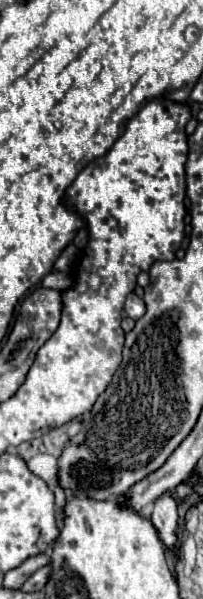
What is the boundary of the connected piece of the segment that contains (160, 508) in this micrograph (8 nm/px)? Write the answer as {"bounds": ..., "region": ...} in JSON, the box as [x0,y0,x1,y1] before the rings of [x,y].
{"bounds":[150,494,178,552],"region":[[[162,494],[150,512],[150,520],[164,544],[166,550],[174,552],[176,548],[176,528],[178,528],[178,512],[176,512],[176,502],[168,494]]]}

